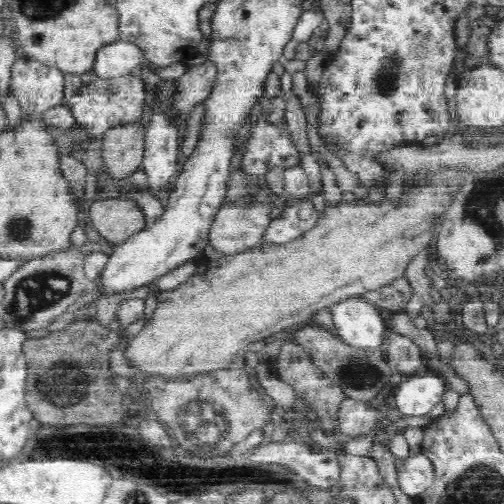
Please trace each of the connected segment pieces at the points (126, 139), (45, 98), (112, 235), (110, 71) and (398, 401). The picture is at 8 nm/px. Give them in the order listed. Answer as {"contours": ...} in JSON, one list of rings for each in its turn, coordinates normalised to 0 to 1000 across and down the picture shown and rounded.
{"contours":[[[[278,244],[216,254],[210,262],[204,262],[202,276],[202,333],[212,337],[218,353],[254,357],[272,337],[282,335],[288,308],[288,260]]],[[[60,113],[30,119],[20,171],[40,202],[44,230],[87,226],[133,202],[129,147]]],[[[262,391],[190,393],[177,425],[187,452],[214,478],[214,490],[250,480],[294,446],[282,411]]],[[[236,77],[194,103],[185,139],[198,155],[230,159],[234,153],[258,149],[270,131],[282,131],[286,119],[286,103],[274,89]]],[[[855,736],[841,746],[802,748],[784,782],[782,806],[802,823],[833,825],[879,794],[893,774],[879,744]]]]}

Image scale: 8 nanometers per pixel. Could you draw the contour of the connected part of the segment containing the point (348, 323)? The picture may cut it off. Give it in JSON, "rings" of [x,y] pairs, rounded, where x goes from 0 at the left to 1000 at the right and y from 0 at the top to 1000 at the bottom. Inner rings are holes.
{"rings":[[[702,589],[673,599],[659,609],[657,623],[665,647],[661,657],[685,685],[730,698],[756,694],[756,687],[770,681],[768,667],[762,667],[762,661],[770,655],[768,641],[754,627],[750,611],[738,607],[738,601],[726,599],[718,589]]]}

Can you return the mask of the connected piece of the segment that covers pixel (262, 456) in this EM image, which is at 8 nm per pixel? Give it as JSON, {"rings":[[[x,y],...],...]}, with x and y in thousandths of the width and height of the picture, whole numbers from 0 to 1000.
{"rings":[[[589,873],[522,879],[492,901],[504,915],[573,927],[637,976],[655,976],[677,954],[677,923],[665,901],[647,893],[629,899]]]}

